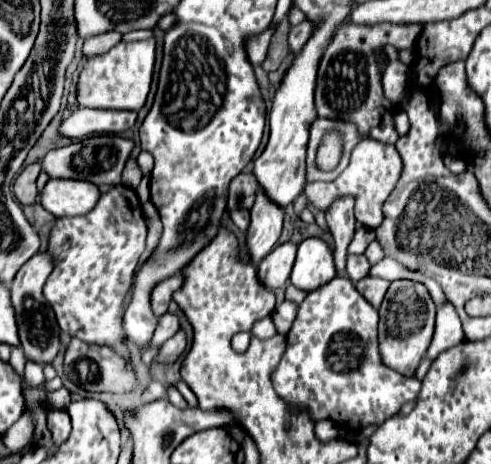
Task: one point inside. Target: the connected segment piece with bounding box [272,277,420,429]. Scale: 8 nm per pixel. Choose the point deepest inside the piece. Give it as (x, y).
(337, 374)

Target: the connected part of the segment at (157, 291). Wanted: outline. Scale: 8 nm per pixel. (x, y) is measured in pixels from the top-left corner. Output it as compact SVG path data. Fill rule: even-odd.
M178 273L178 275L172 275L172 277L164 279L162 283L158 283L154 287L154 293L152 293L152 309L154 309L156 317L162 317L168 311L172 293L178 291L178 287L182 287L182 285L184 285L184 275Z

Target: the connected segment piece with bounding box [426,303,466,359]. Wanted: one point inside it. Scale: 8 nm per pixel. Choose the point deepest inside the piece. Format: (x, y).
(448, 333)

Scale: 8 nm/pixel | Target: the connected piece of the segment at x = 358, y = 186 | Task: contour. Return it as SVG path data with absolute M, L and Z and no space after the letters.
M362 139L354 147L354 151L350 155L350 163L338 175L338 179L334 179L332 183L324 183L324 181L308 183L304 193L294 201L294 209L296 209L296 213L300 213L300 209L306 205L306 201L310 201L320 211L324 211L324 209L328 209L330 201L338 199L342 195L354 195L356 197L356 205L354 205L356 221L360 221L364 227L374 229L382 223L382 211L380 211L382 203L392 193L392 189L400 177L400 171L402 171L402 159L394 145L386 145L386 143L380 143L374 139Z

